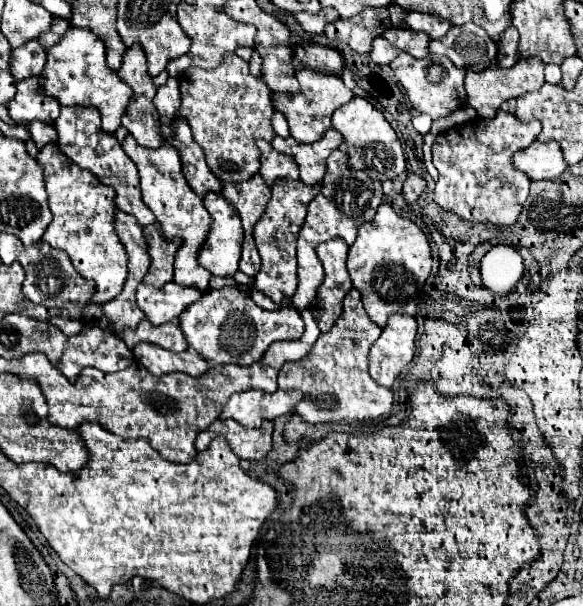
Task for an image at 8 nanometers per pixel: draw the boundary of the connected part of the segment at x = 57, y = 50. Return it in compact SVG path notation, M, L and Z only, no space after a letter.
M69 27L65 37L49 49L41 85L45 93L57 97L61 105L95 107L101 113L101 129L105 133L115 133L121 127L121 117L133 97L133 89L119 79L117 71L107 67L105 43L97 39L93 31L77 27Z

